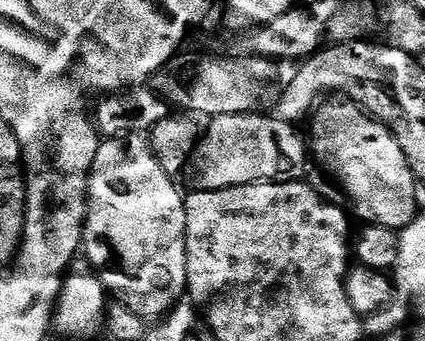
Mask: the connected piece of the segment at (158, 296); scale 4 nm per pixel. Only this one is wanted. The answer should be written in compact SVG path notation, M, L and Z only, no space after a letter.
M144 133L132 135L121 135L119 137L108 137L101 142L98 153L94 157L92 171L88 174L88 213L84 217L84 237L82 240L82 255L91 265L92 269L103 280L105 288L119 302L130 305L136 313L146 321L156 321L168 314L177 303L185 298L188 285L188 274L186 273L186 209L184 208L185 196L180 195L176 188L177 180L158 165L158 157L152 148L149 136Z

